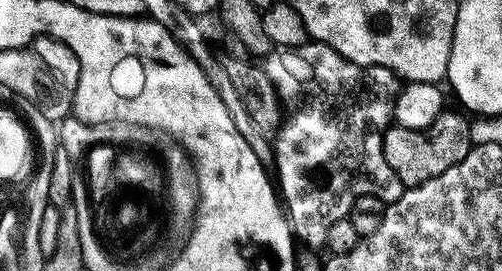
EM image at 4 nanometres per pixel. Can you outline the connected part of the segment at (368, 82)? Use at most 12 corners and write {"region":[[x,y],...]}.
{"region":[[328,46],[262,65],[293,235],[326,247],[356,199],[396,202],[395,71]]}

